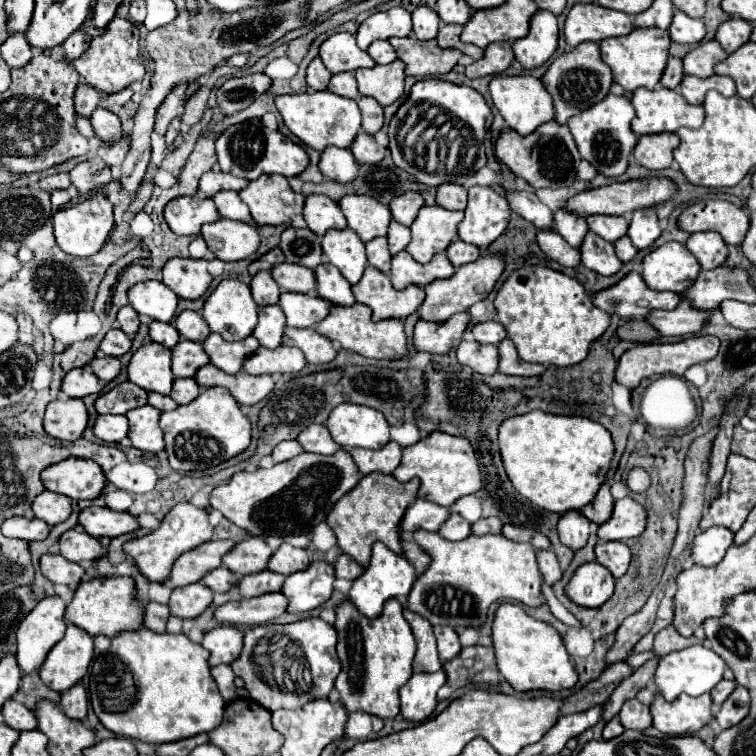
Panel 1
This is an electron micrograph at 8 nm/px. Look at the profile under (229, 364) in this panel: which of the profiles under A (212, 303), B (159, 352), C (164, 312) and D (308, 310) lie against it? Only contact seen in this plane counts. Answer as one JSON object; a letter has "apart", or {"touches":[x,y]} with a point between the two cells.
{"A":{"touches":[228,340]},"B":"apart","C":"apart","D":"apart"}

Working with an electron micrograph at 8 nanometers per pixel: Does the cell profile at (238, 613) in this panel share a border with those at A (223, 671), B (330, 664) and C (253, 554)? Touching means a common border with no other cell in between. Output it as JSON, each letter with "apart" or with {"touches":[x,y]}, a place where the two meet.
{"A":"apart","B":{"touches":[257,625]},"C":"apart"}

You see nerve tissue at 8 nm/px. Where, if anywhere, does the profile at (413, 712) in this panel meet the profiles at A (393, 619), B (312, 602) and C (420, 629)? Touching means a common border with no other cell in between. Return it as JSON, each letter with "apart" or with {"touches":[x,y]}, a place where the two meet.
{"A":{"touches":[398,693]},"B":"apart","C":{"touches":[427,672]}}

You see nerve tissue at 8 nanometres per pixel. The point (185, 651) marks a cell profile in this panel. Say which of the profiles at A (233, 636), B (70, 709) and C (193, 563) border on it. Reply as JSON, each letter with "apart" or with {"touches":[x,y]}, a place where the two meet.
{"A":{"touches":[208,654]},"B":{"touches":[88,698]},"C":"apart"}

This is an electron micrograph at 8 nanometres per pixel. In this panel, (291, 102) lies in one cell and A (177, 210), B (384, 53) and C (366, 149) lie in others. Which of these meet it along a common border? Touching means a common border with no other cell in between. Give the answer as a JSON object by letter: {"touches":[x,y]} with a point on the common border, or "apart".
{"A":"apart","B":"apart","C":{"touches":[354,138]}}

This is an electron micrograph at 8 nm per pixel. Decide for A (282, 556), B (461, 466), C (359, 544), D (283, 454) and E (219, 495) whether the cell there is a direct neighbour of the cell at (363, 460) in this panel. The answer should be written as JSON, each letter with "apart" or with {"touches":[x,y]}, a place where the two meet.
{"A":"apart","B":{"touches":[399,461]},"C":{"touches":[378,471]},"D":"apart","E":{"touches":[353,459]}}

